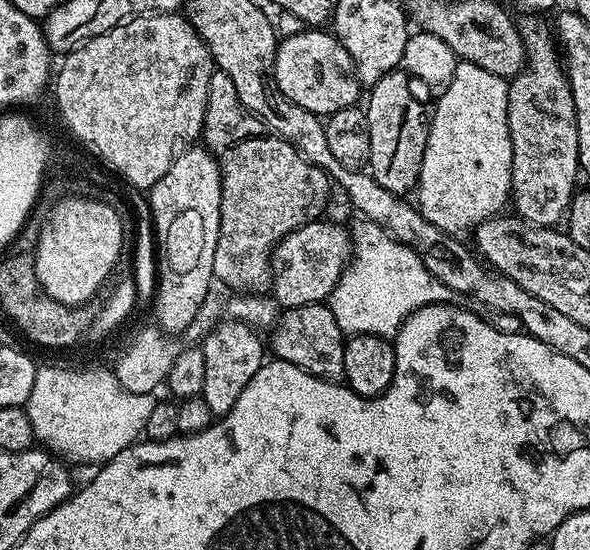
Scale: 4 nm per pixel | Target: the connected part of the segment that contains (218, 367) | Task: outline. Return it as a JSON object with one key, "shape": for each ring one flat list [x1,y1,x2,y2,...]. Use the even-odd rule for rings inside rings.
{"shape":[[240,320,225,321,200,342,200,349,204,352,204,388,200,396,216,416,229,413,236,400,240,400,240,392,248,388,248,380,252,380,264,364,264,342,254,335,257,334,255,327,247,326]]}

